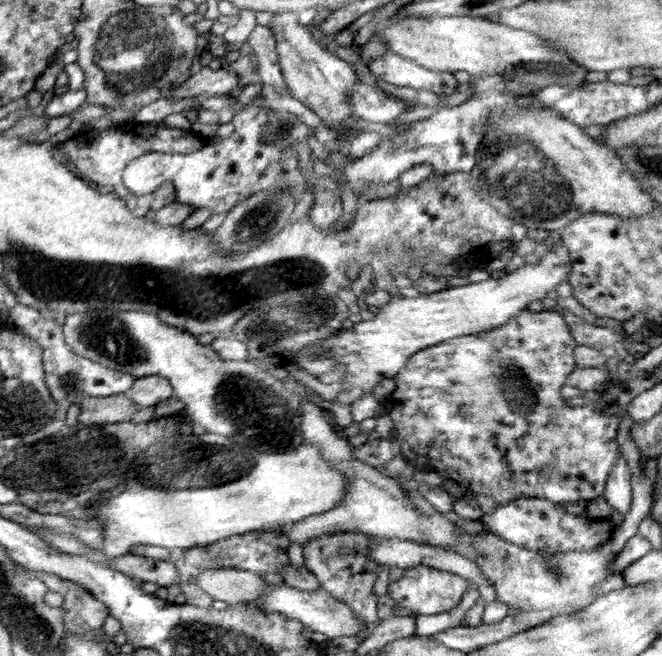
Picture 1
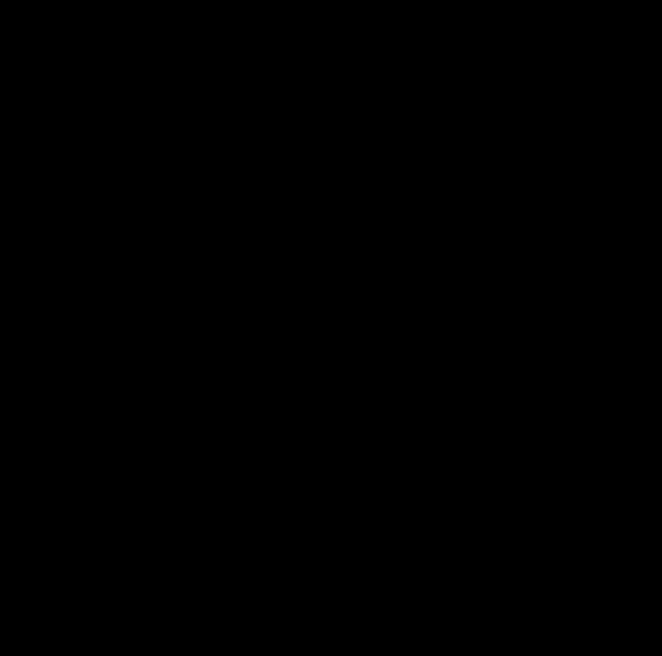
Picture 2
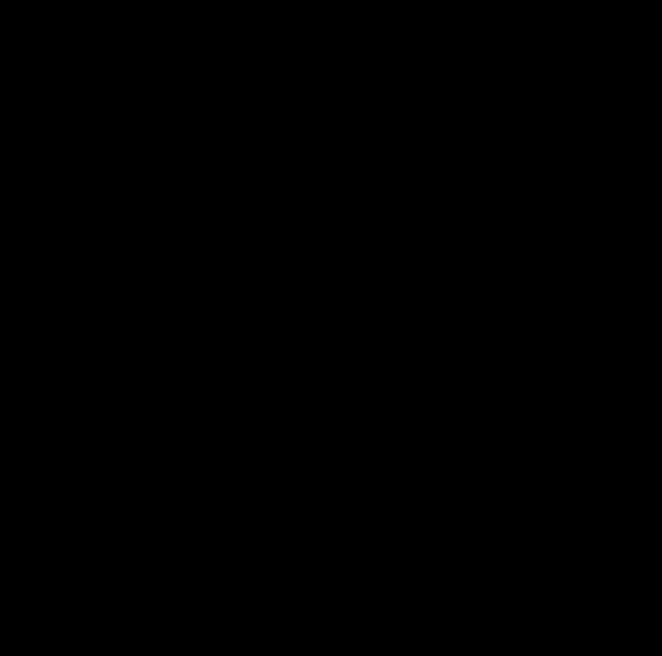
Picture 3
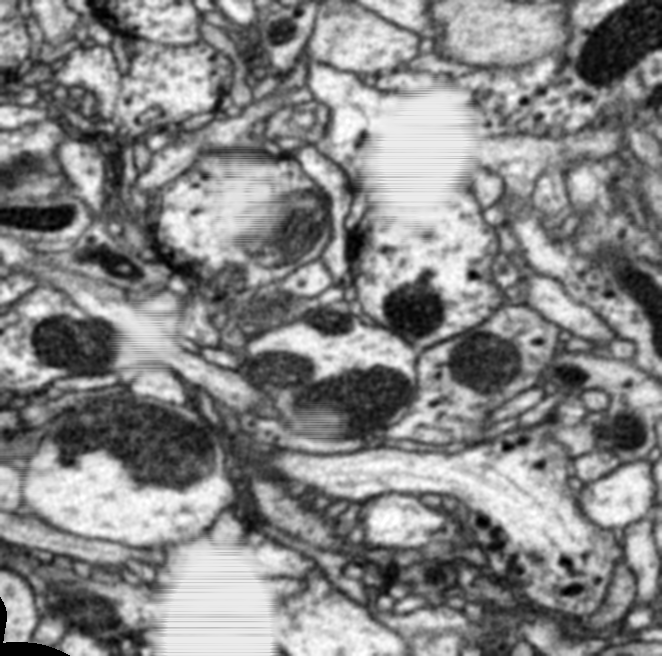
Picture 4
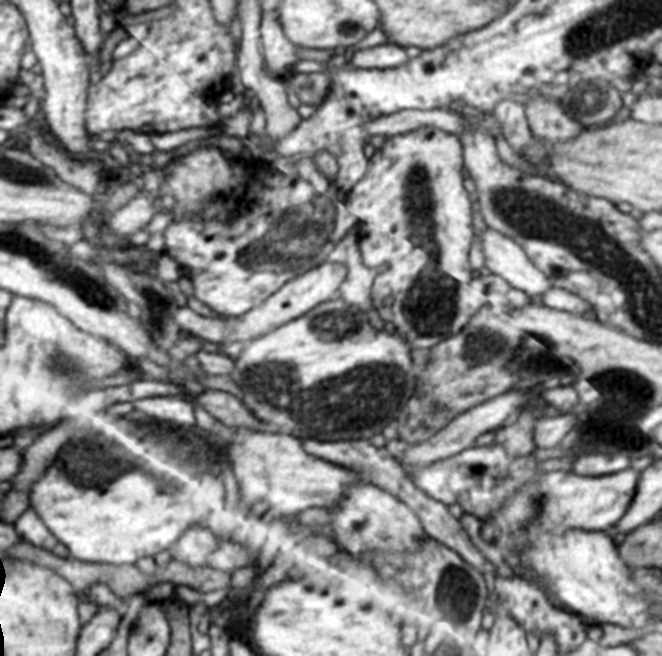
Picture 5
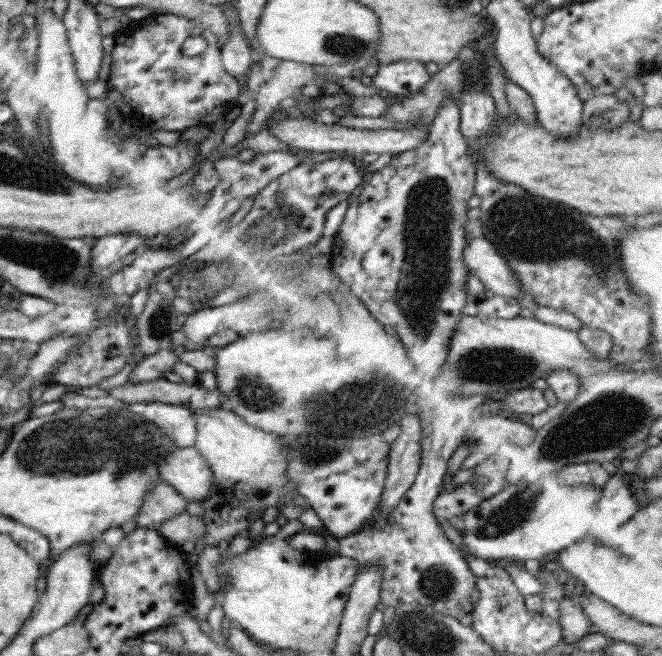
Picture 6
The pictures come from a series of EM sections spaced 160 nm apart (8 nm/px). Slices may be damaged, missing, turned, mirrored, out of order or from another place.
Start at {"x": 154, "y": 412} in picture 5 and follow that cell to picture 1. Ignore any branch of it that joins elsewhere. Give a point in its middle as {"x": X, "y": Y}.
{"x": 149, "y": 392}

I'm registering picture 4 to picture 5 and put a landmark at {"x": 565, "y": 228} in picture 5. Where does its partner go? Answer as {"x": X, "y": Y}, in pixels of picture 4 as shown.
{"x": 599, "y": 256}

